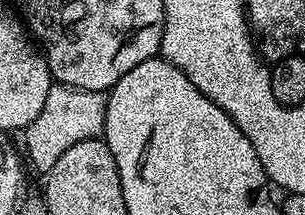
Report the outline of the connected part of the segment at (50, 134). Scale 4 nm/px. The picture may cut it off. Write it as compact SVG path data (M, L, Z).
M51 84L44 108L23 132L24 145L31 163L47 173L55 166L60 155L76 143L99 138L106 128L106 98L103 92L74 89L70 85Z

